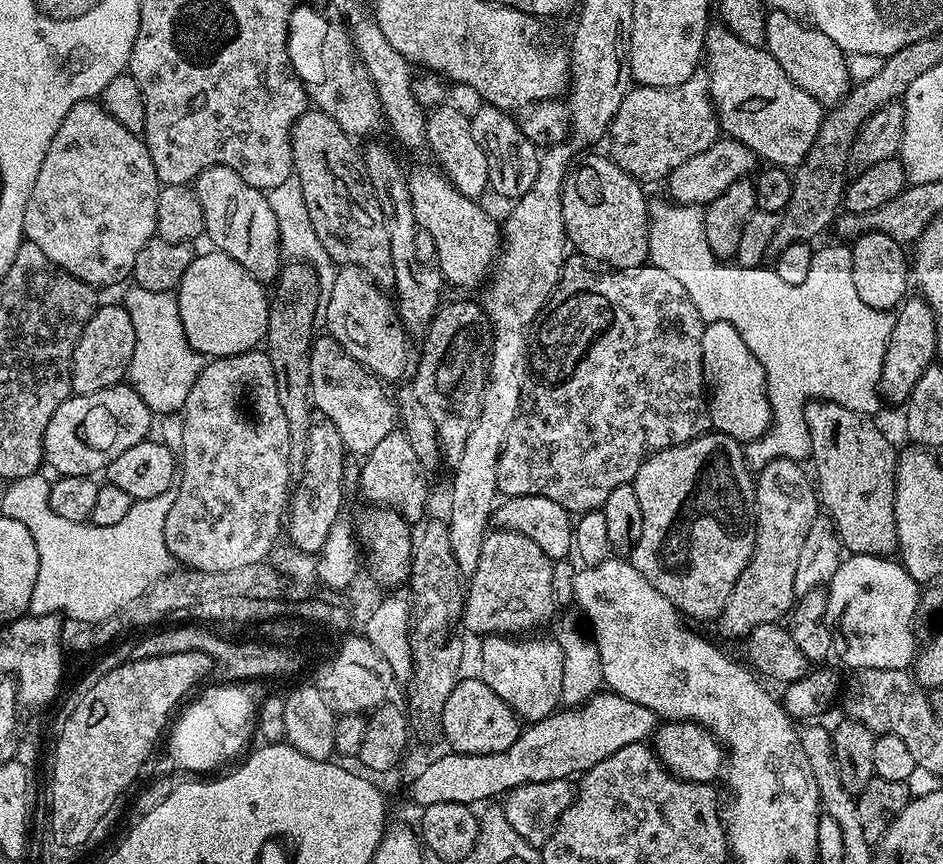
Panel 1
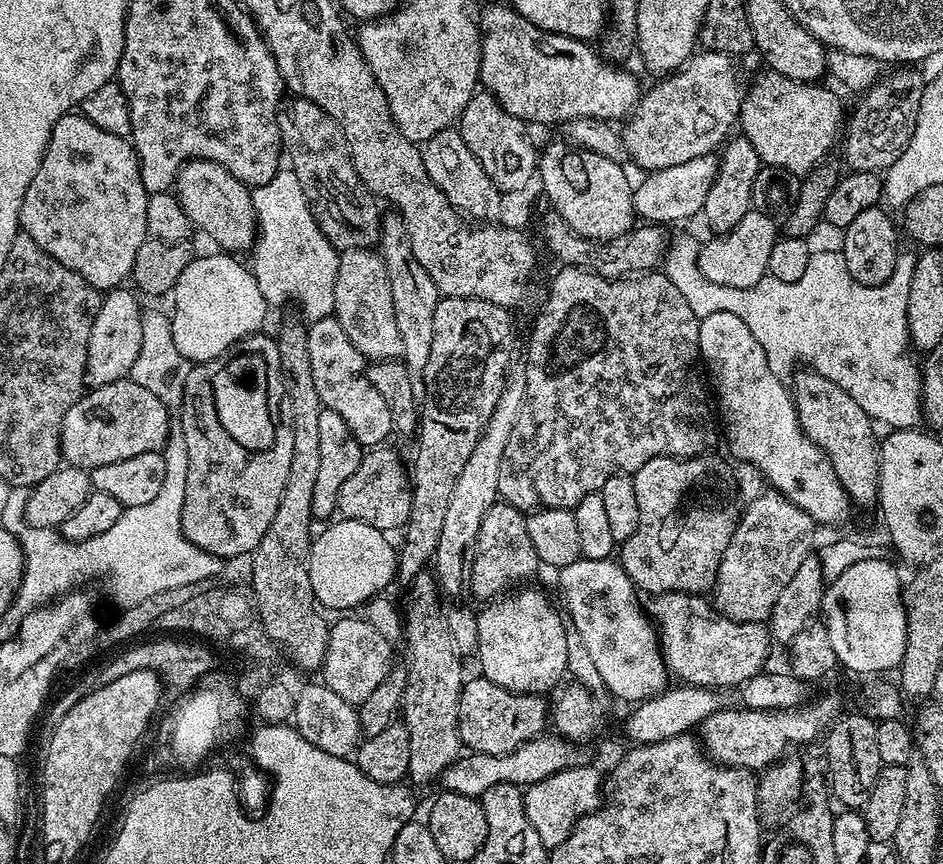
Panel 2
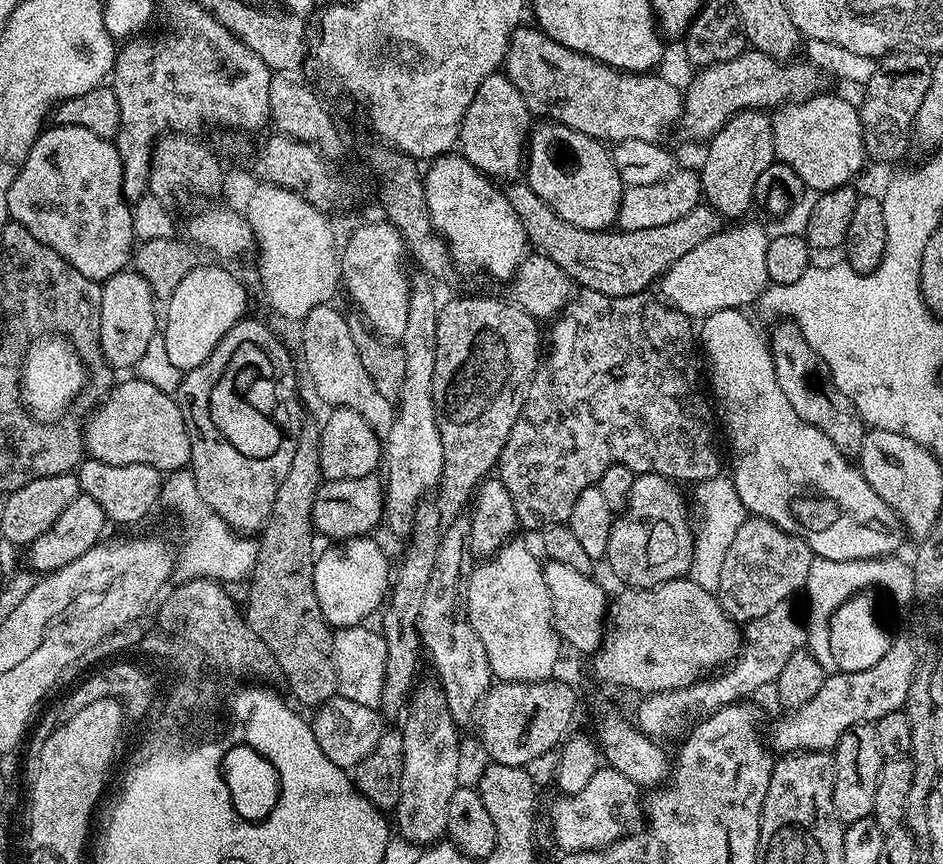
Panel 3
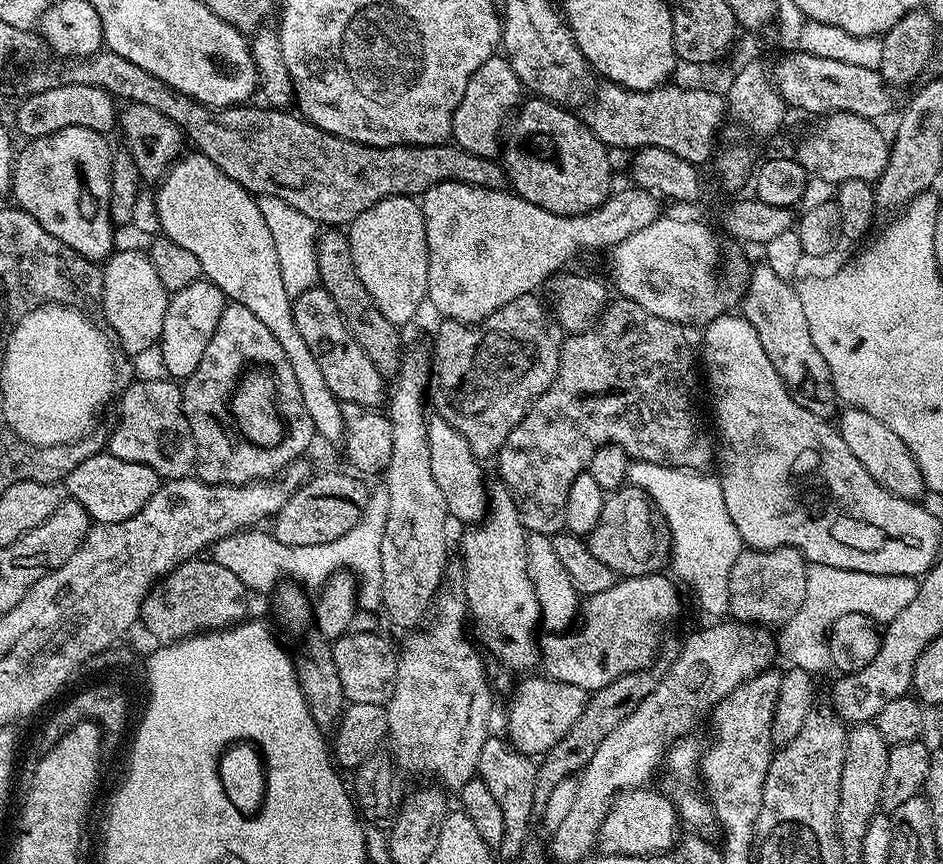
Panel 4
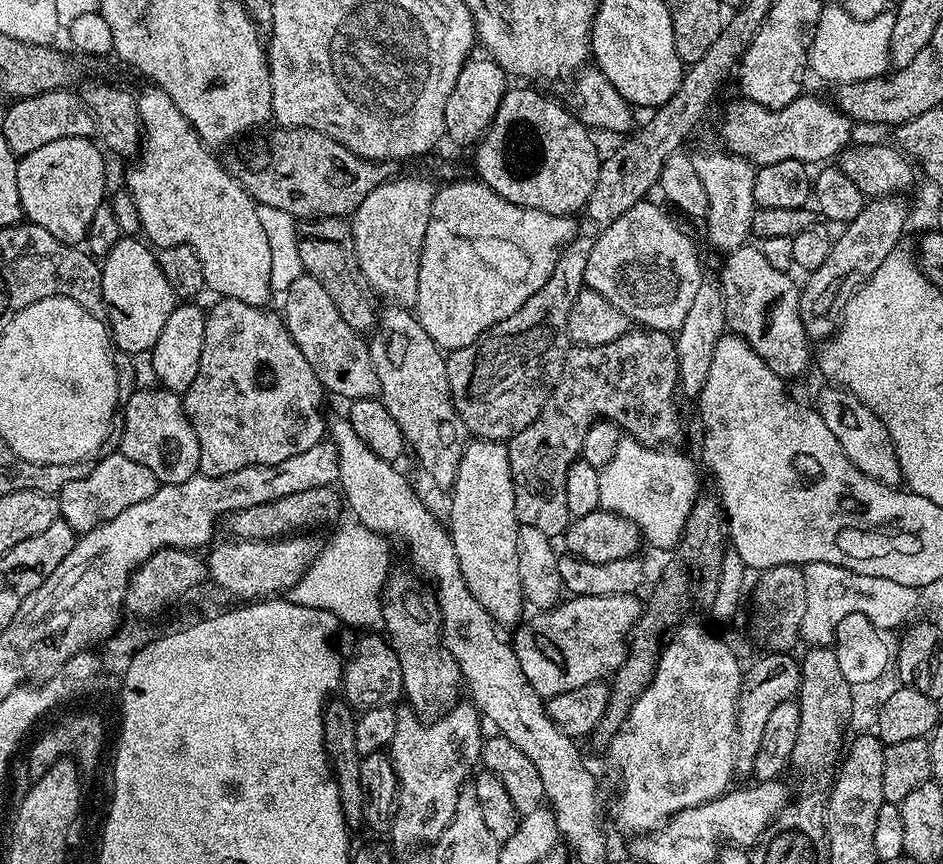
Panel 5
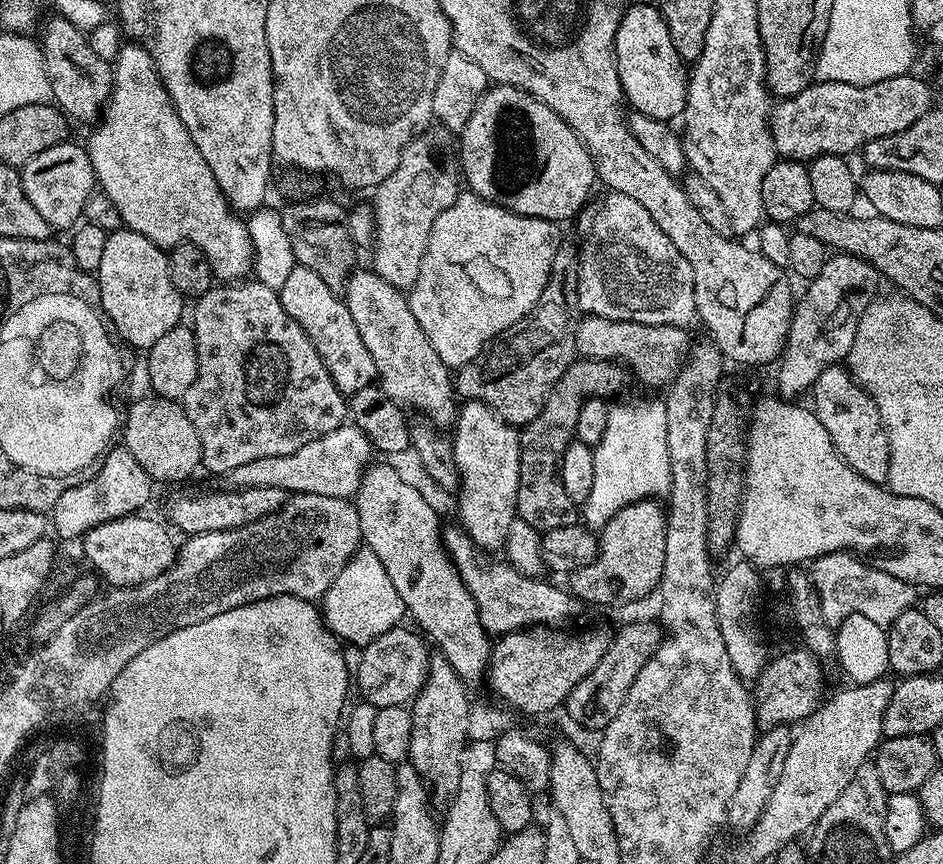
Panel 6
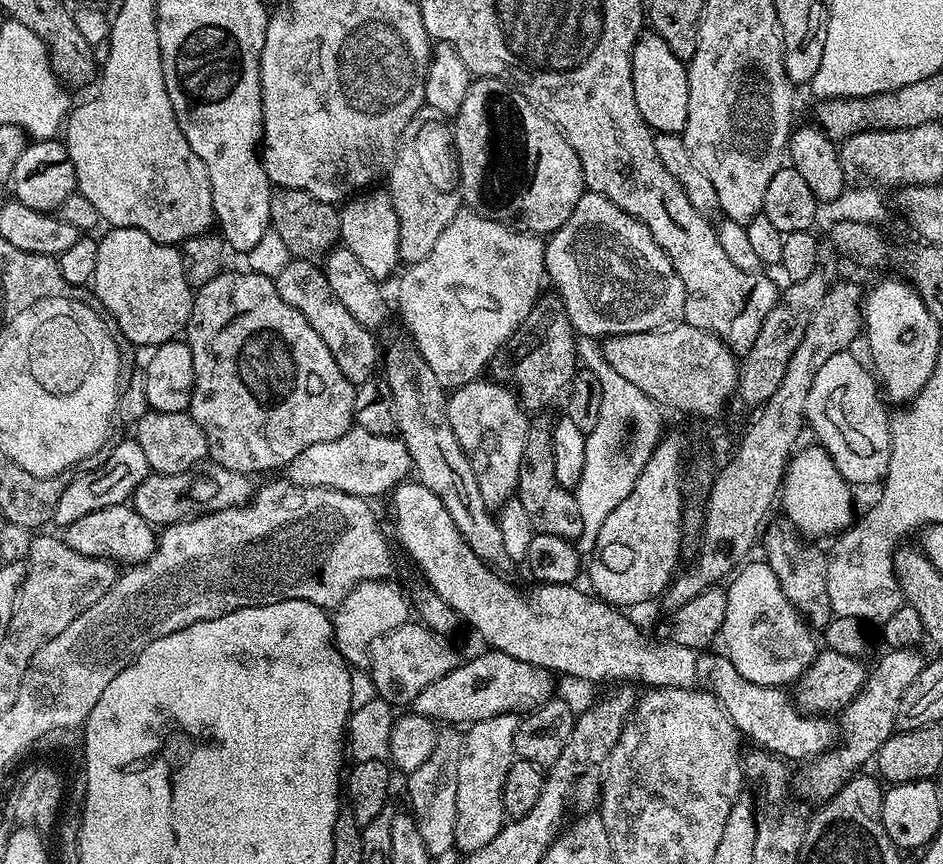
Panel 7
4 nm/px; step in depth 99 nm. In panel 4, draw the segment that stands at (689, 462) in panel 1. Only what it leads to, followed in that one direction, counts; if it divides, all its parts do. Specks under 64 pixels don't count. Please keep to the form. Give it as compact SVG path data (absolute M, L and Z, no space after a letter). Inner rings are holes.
M625 486L611 493L602 506L602 518L598 518L598 526L594 526L586 538L590 554L594 554L598 562L610 566L610 570L620 578L659 573L665 567L666 552L665 549L664 552L660 549L652 516L654 517L653 503L642 489Z

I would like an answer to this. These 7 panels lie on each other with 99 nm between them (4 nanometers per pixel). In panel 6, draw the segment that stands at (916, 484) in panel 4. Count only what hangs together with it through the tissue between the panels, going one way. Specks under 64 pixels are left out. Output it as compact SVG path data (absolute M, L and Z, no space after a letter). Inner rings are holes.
M837 366L822 370L810 389L811 396L815 414L822 426L826 426L826 434L830 434L838 454L862 478L881 486L887 485L890 450L884 423L874 402L853 380L847 367Z

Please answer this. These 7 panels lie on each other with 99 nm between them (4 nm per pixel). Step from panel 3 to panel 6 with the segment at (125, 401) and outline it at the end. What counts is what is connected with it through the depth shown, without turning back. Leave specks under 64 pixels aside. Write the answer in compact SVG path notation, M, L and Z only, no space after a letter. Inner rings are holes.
M149 394L140 400L131 401L127 406L128 417L124 416L122 420L123 447L134 454L138 466L146 470L153 482L157 485L180 484L190 479L196 468L198 472L201 467L198 430L194 430L194 422L186 418L183 403Z

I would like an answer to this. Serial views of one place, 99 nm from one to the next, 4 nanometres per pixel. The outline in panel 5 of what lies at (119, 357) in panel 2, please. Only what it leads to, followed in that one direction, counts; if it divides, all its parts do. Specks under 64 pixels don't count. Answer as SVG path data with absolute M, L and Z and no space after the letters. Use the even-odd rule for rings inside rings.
M122 238L114 246L114 250L110 250L110 254L103 257L100 272L103 307L106 313L108 312L106 323L111 331L113 345L120 352L128 352L127 354L149 351L158 342L158 334L162 334L166 318L170 318L178 303L178 297L174 294L170 282L166 282L166 274L162 274L157 253L143 239Z

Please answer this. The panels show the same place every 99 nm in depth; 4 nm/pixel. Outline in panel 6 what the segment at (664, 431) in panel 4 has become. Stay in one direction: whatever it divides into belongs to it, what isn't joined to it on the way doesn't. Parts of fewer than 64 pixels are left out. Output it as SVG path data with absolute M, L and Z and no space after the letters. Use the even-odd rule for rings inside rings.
M577 359L564 371L562 378L558 378L540 413L523 425L520 432L516 514L541 533L577 523L578 505L566 494L566 486L562 486L560 477L562 454L566 454L566 446L576 435L578 410L582 410L587 400L612 398L623 386L624 376L626 377L625 369L610 360Z

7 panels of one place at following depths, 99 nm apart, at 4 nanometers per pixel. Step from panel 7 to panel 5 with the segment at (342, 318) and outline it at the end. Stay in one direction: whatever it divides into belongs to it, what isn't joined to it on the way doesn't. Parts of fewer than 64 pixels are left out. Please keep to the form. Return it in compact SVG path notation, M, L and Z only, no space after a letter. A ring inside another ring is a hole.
M307 274L296 278L283 300L284 324L302 350L306 362L310 362L325 393L345 396L348 402L373 399L379 393L380 379L378 370L374 370L365 337L352 329L342 319L342 314L338 314L338 306L334 306L330 294L326 294L326 289L318 283L318 278Z

